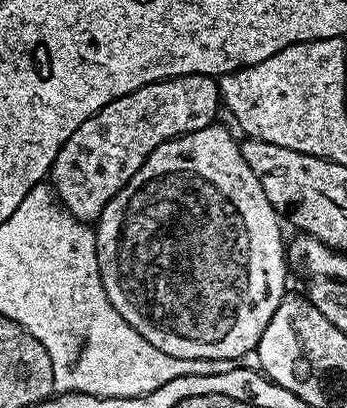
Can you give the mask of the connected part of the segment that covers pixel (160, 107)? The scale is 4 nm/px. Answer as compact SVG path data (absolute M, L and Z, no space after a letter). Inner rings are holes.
M174 76L171 80L158 80L152 84L141 86L141 90L133 90L133 94L125 94L113 102L109 102L97 114L93 114L61 146L57 158L49 173L49 183L59 201L67 211L84 222L98 221L101 210L119 193L141 170L145 158L157 150L167 140L175 136L184 136L186 132L195 132L198 128L207 128L216 123L220 108L219 81L213 76Z

